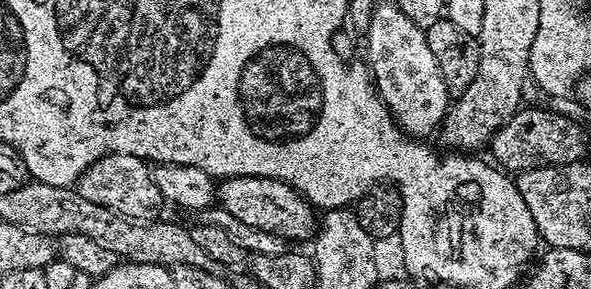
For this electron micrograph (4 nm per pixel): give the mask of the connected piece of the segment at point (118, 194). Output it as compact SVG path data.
M110 153L93 163L79 177L78 189L81 200L88 201L91 205L100 205L101 208L108 209L111 212L109 214L118 215L130 222L152 220L161 206L161 198L157 187L151 182L148 166L140 158L124 153Z

